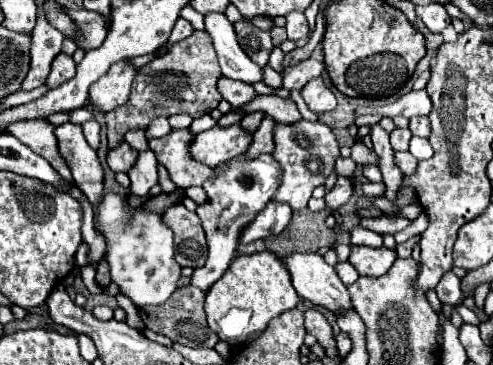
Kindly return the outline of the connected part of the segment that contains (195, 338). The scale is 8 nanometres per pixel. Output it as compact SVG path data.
M184 286L166 300L166 304L158 308L140 308L140 318L146 328L168 336L172 342L188 346L188 348L214 348L218 342L218 336L208 328L206 324L206 314L204 314L204 296L206 292L194 288L194 286Z

